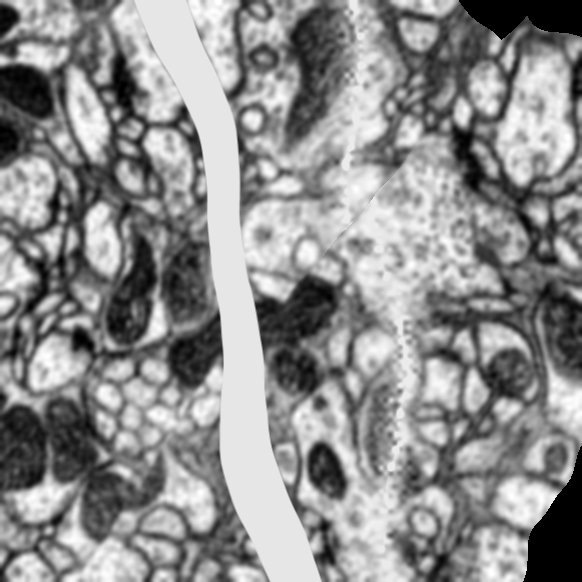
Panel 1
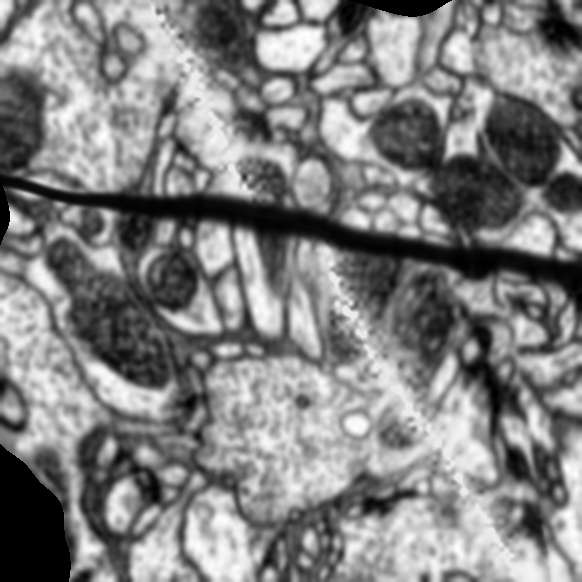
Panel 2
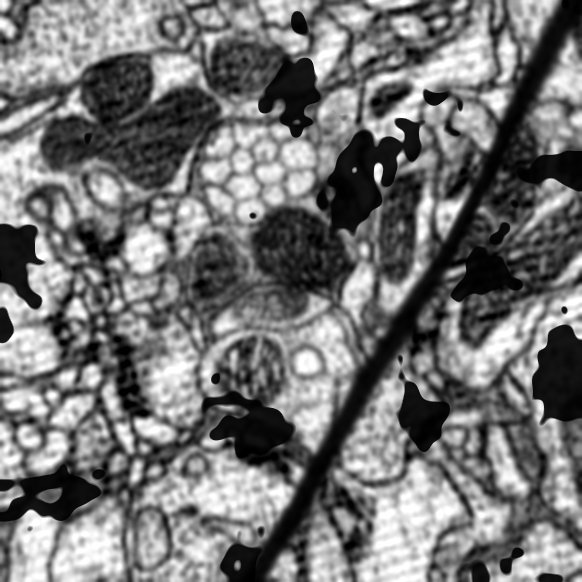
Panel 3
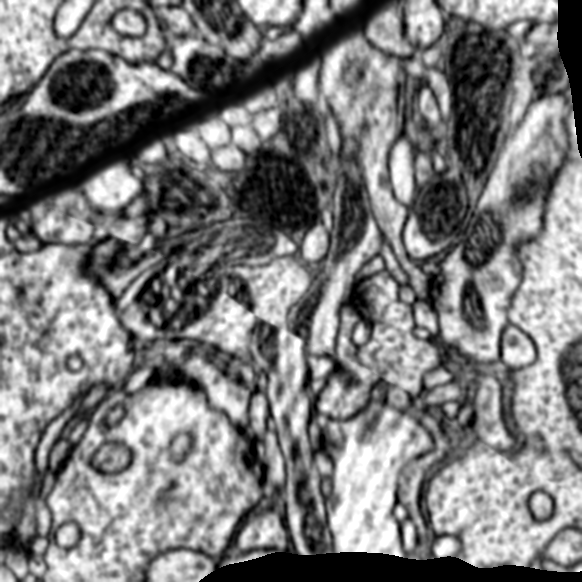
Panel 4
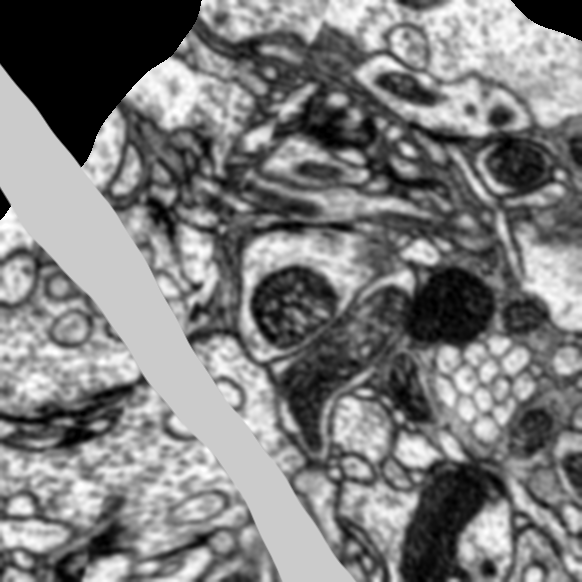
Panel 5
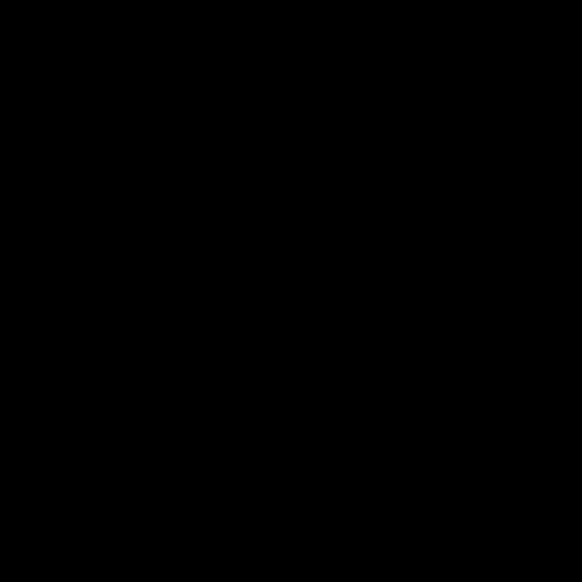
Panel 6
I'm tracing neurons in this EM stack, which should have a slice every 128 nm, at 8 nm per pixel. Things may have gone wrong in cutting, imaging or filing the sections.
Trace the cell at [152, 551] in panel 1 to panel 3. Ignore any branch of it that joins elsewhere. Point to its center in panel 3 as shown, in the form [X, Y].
[354, 16]

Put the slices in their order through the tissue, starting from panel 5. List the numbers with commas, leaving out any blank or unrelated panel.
5, 4, 3, 2, 1

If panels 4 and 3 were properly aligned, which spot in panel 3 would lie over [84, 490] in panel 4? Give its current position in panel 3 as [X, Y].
[160, 536]

